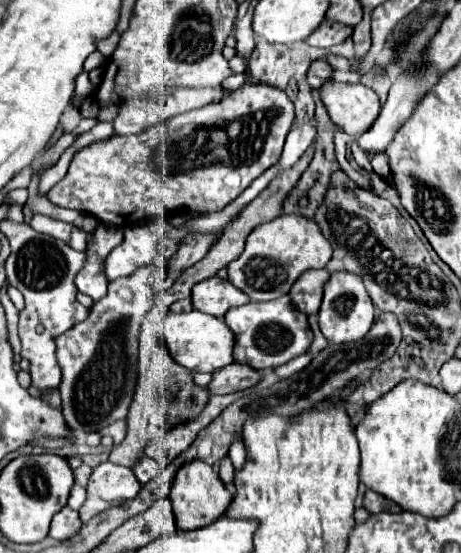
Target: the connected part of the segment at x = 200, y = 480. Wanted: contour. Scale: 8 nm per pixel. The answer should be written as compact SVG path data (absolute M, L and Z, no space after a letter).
M189 462L187 466L183 466L183 470L177 470L171 488L171 500L173 500L173 514L177 520L177 528L187 532L209 526L219 516L223 516L231 502L231 494L223 486L215 466L207 466L205 462Z

